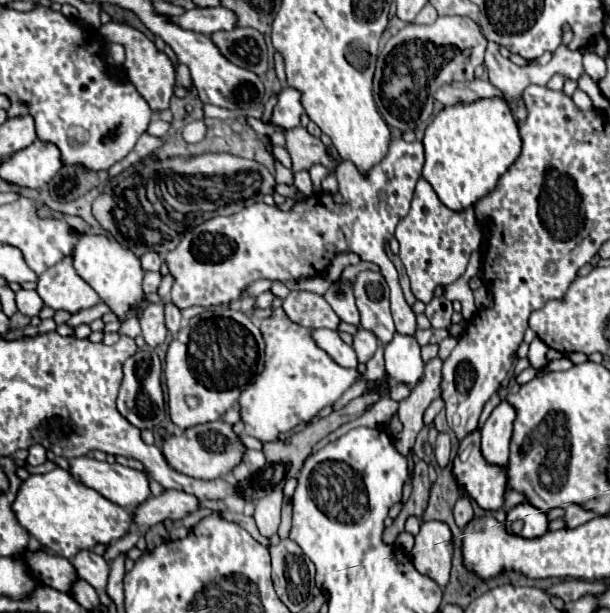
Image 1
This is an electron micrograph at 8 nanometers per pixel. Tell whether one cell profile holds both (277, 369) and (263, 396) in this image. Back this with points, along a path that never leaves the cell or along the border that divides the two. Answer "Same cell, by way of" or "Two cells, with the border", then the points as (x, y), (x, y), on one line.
Same cell, by way of (276, 383)

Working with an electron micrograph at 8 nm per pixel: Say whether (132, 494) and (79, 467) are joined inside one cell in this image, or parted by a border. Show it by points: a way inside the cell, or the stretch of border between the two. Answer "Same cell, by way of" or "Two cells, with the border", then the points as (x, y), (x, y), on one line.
Same cell, by way of (121, 486), (102, 477)

